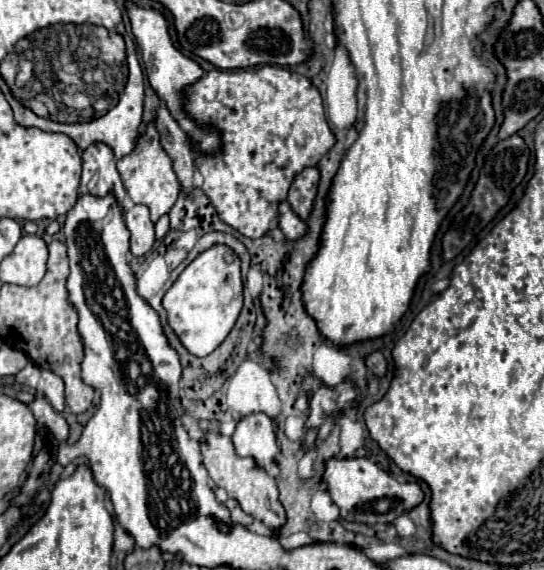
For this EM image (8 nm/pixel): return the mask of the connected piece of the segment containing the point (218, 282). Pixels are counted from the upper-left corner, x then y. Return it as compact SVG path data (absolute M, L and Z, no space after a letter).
M213 245L205 249L183 269L183 273L165 293L163 307L167 309L169 325L189 353L205 357L215 351L233 329L243 307L241 259L237 253L227 245Z

